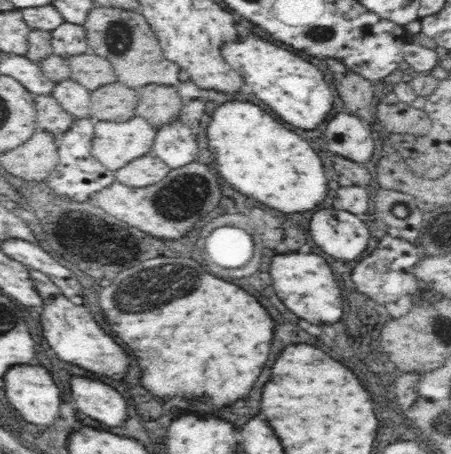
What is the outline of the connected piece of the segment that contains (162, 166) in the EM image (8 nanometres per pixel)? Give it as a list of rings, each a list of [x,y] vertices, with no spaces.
[[[144,155],[115,171],[117,182],[134,188],[152,186],[161,182],[171,168],[156,155]]]

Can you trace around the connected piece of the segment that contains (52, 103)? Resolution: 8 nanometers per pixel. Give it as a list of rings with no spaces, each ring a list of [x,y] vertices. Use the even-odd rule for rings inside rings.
[[[44,93],[34,97],[38,125],[36,130],[51,132],[56,138],[60,134],[64,134],[75,118],[62,108],[53,93]]]

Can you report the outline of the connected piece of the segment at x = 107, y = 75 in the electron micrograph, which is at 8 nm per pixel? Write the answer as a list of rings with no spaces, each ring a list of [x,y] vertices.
[[[89,51],[68,58],[71,78],[90,92],[116,80],[116,71],[108,59]]]

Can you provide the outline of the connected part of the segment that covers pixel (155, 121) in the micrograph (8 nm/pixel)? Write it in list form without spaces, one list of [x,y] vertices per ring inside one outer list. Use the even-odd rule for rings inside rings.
[[[148,84],[140,88],[142,108],[138,108],[138,116],[148,118],[152,128],[160,128],[180,116],[182,102],[176,86]]]

